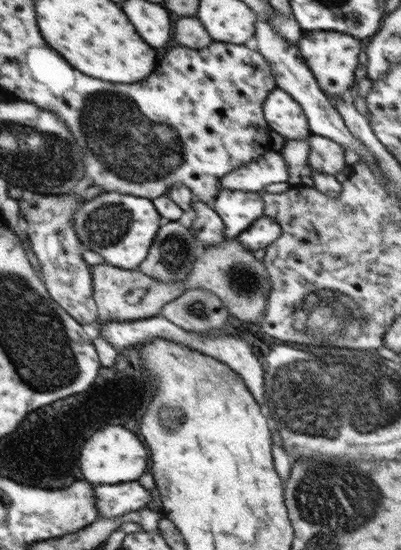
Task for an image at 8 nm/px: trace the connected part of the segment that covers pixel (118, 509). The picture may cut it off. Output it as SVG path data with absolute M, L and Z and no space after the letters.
M136 480L129 483L93 485L99 516L116 518L140 510L150 502L151 494Z

